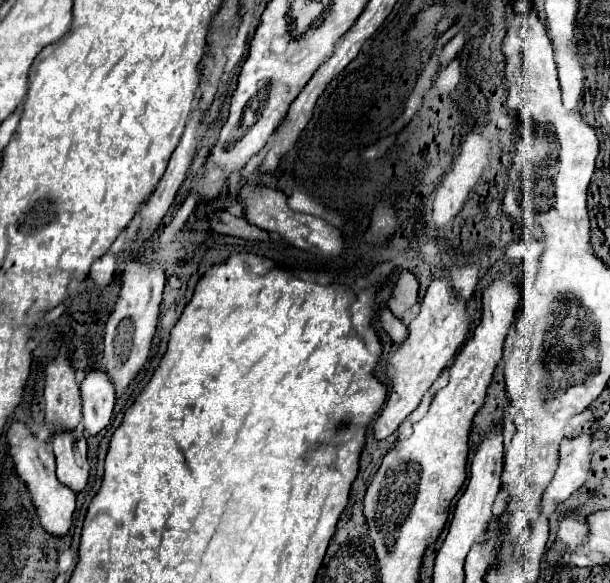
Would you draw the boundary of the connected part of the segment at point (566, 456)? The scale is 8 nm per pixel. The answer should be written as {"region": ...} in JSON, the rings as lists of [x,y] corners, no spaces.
{"region":[[[582,434],[578,438],[564,440],[560,444],[560,450],[558,450],[560,462],[558,462],[556,474],[552,476],[550,486],[544,488],[542,500],[550,500],[550,502],[560,504],[560,502],[568,500],[584,484],[584,480],[590,476],[590,472],[582,468],[582,464],[592,454],[590,442],[592,442],[592,438]]]}

